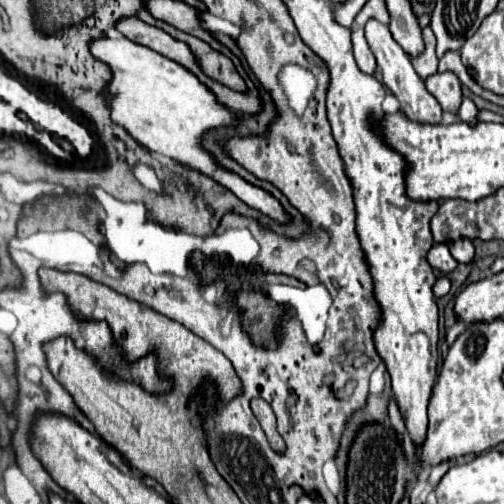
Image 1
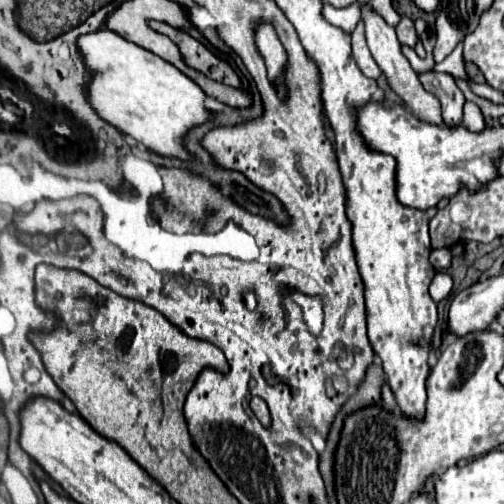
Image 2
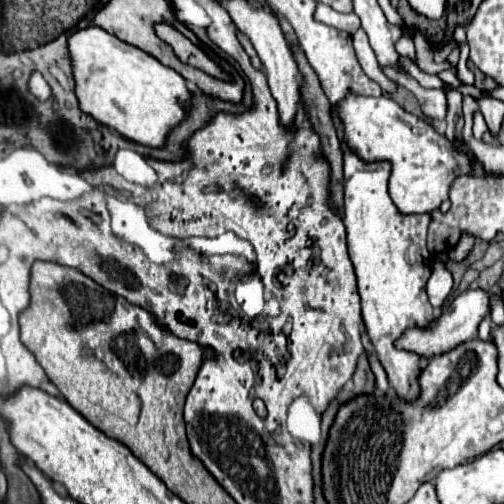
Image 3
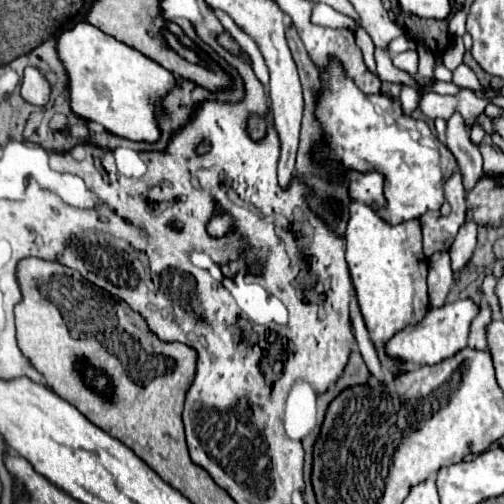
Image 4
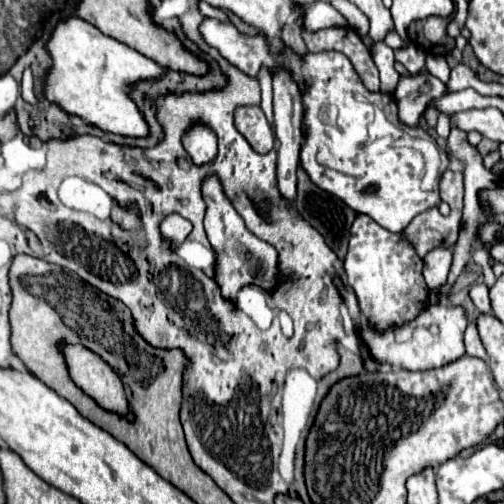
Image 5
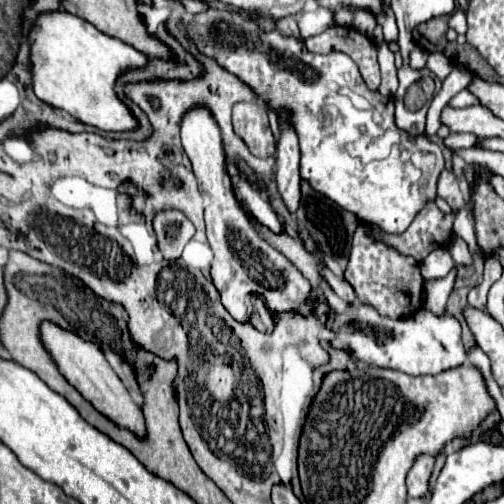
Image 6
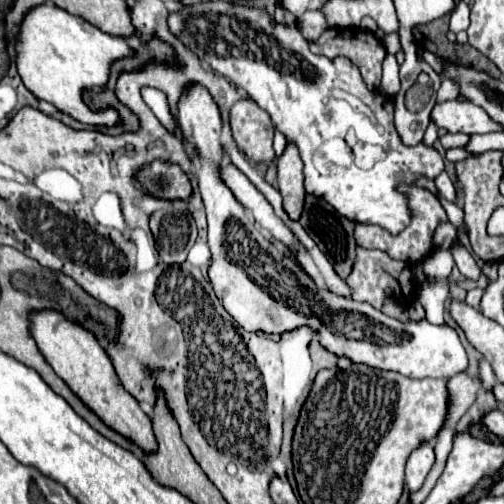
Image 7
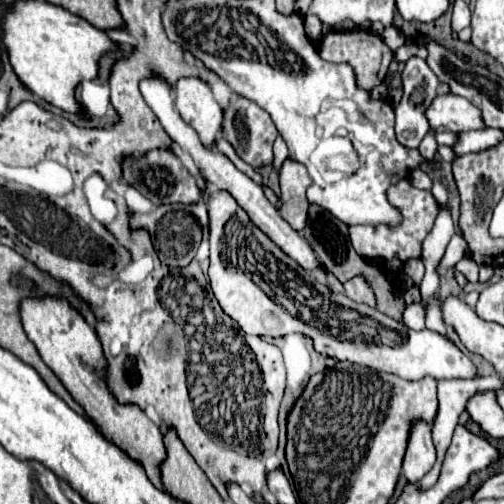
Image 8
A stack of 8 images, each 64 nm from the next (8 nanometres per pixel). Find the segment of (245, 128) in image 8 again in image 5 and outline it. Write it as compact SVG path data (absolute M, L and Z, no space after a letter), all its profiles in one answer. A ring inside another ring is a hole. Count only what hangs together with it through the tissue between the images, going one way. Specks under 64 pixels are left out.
M244 106L236 110L236 128L256 152L268 152L274 146L274 132L260 106Z

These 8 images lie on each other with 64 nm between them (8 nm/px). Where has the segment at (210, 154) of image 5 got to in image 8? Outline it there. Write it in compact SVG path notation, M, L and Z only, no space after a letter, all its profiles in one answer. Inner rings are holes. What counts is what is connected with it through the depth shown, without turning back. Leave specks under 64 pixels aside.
M182 78L176 84L176 110L190 124L206 148L214 148L222 132L222 110L212 96L210 86L200 78ZM204 184L204 202L208 204L210 216L210 286L214 290L216 300L222 310L240 324L246 334L256 336L286 336L292 332L306 334L314 340L314 348L320 354L326 354L336 360L348 360L354 364L368 366L378 372L392 372L406 380L420 380L424 376L432 376L436 380L446 378L474 378L476 368L470 358L444 334L434 330L408 330L402 322L392 320L390 316L370 308L366 304L358 304L350 300L346 294L334 294L326 284L320 284L308 276L296 260L292 260L286 252L282 252L252 220L248 214L236 204L236 200L212 184Z

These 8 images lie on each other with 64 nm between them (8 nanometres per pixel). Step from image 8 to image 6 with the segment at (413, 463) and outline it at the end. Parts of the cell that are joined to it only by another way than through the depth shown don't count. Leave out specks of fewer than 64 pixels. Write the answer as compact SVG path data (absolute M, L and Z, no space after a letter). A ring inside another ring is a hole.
M420 456L412 470L406 476L406 486L408 486L408 496L410 498L428 498L430 494L430 476L434 470L434 458L432 456Z

